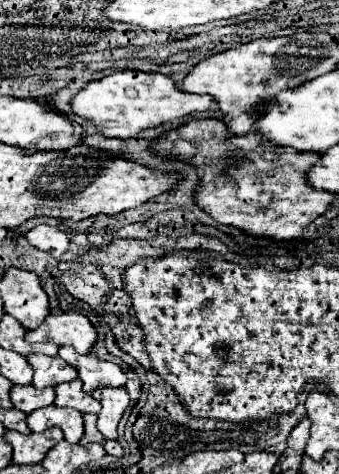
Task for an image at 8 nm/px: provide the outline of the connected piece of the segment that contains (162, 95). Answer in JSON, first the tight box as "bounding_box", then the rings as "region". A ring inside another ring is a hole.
{"bounding_box":[71,70,213,138],"region":[[[119,70],[101,80],[89,82],[71,102],[73,112],[93,120],[97,130],[105,136],[133,138],[147,128],[161,126],[175,118],[189,116],[193,112],[205,112],[213,106],[209,94],[189,94],[183,92],[169,76],[159,72],[137,72],[137,70]]]}

